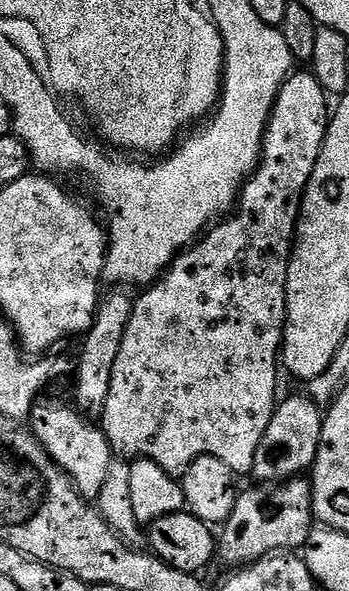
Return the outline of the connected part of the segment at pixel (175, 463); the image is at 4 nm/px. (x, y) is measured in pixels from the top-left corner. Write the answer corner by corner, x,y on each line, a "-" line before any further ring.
299,72
291,73
290,77
287,78
285,84
282,85
280,92
276,96
276,100
274,101
274,111
270,114
270,122
266,126
266,135
262,141
262,159
258,162
257,170
246,179
246,185
243,186
241,194
238,195
238,201
236,203
237,212
231,213
225,220
211,225
193,246
186,247
186,249
174,259
174,263
168,267
166,273
163,274
157,282
153,283
149,288
143,289
141,293
139,293
142,295
137,295
134,304
134,315
128,320
126,331
124,332
124,344
120,344
120,352
116,355
116,364
112,367
112,388
108,388
108,404
104,404
104,412
100,419
101,428
106,434
106,439
108,440
111,451
113,451
115,455
121,456
123,459
137,460
139,458
147,458
156,464
160,464
160,468
164,468
164,472
168,472
175,476
185,474
186,469
193,464
195,460
203,458
204,456
212,456
216,460
224,460
224,464
228,464
228,468
232,468
235,475
238,476
242,476
242,474
249,475
251,471
253,471
254,461
256,460
256,448
260,448
260,440
264,440
264,432
268,432
268,424
272,420
276,405
276,397
274,398
274,393
278,390
278,374
280,375
279,362
280,351
282,348
282,330
286,326
286,281
288,280
288,264
290,263
290,252
294,240
294,232
298,229
298,215
302,212
302,196
306,193
306,185
312,176
312,168
316,168
316,160
320,160
320,148
324,144
326,130
330,127
330,116
332,113
331,107
329,105
326,107
326,101
328,101
326,89
324,89
316,80
316,76
312,72
306,72
306,74
298,73

